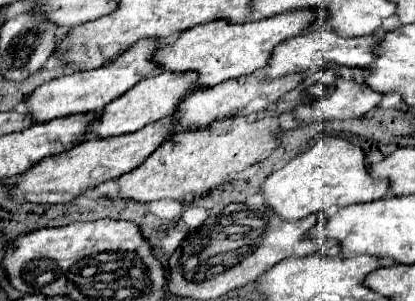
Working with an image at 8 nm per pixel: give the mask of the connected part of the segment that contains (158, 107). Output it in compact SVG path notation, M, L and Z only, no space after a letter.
M159 72L151 78L145 78L139 84L135 84L131 90L127 90L123 96L119 96L111 104L107 104L103 108L99 120L93 122L93 126L89 130L107 138L107 136L137 132L155 120L167 118L167 116L175 114L175 110L179 108L179 104L183 102L183 98L187 94L197 90L197 78L199 78L197 72Z

